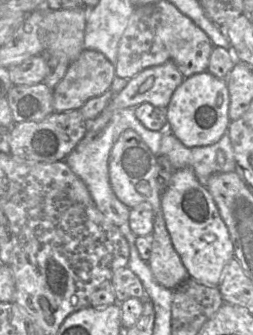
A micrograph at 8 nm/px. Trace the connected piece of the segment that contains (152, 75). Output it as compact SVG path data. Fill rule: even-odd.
M166 62L142 70L140 73L129 79L123 90L115 94L103 111L94 120L89 122L89 130L101 132L109 123L115 111L118 111L119 109L135 108L145 102L152 104L154 107L166 109L173 92L183 80L184 76L171 62Z

